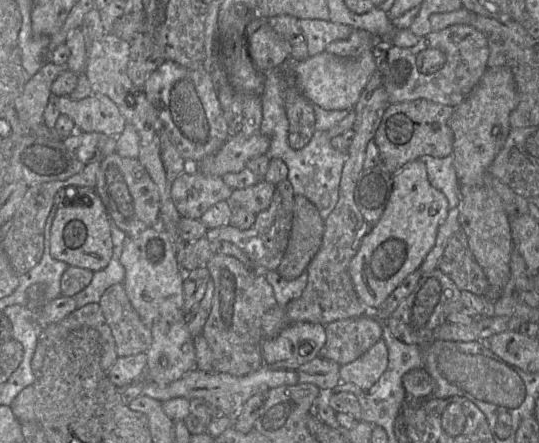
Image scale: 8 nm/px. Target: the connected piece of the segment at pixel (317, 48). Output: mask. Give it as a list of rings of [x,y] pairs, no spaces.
[[[299,19],[298,22],[307,41],[309,56],[325,51],[328,44],[348,38],[355,30],[349,25],[334,23],[331,20]]]

